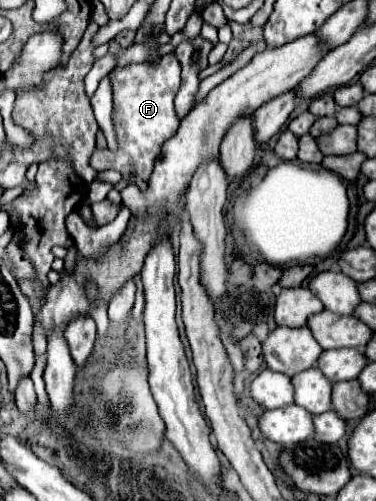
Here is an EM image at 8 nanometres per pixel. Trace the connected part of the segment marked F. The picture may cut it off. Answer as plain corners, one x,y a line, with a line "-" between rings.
175,54
161,56
157,66
143,64
127,64
123,68
115,68
109,74
111,90
113,90
113,126
117,136
117,152
109,148
95,148
89,164
93,170
117,170
123,176
129,174
129,166
137,162
137,174
141,180
147,180
153,170
153,162
161,152
163,142
167,142
179,128
179,118
173,108
173,98
181,84
181,66

